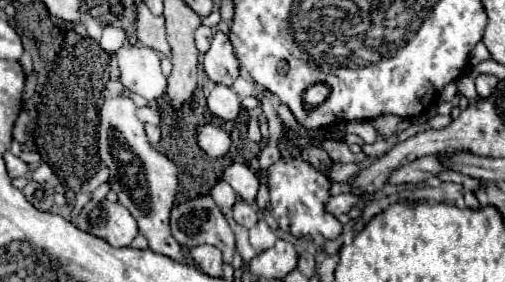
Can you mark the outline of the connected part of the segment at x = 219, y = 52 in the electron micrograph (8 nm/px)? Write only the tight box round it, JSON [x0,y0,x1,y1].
[204,31,238,87]

